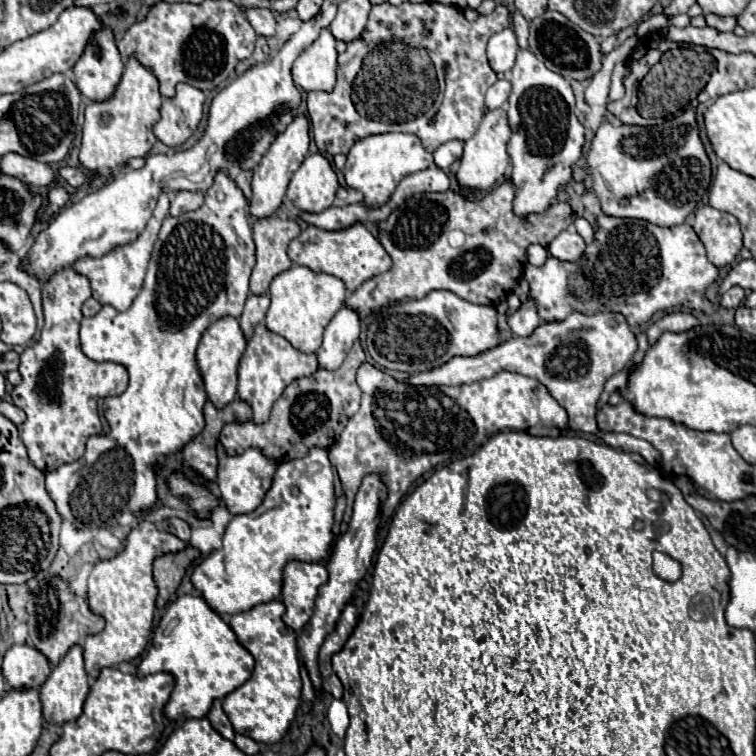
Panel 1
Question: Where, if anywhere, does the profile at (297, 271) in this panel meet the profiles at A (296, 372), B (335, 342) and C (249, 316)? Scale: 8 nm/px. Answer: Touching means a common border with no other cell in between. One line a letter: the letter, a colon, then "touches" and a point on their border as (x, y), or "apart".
A: touches (286, 340)
B: touches (326, 326)
C: touches (269, 305)

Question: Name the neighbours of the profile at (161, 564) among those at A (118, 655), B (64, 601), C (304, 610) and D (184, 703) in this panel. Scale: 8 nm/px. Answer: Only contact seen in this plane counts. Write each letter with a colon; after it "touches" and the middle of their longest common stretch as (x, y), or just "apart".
A: touches (159, 556)
B: apart
C: apart
D: touches (167, 604)

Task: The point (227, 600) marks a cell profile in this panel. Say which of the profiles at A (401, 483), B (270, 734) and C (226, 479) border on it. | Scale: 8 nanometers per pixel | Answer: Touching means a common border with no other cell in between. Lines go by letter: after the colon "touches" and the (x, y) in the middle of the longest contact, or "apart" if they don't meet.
A: touches (330, 461)
B: touches (253, 606)
C: touches (273, 477)

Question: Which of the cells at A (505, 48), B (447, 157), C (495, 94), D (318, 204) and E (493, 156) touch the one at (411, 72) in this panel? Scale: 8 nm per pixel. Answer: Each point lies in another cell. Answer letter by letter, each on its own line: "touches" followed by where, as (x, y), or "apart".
A: touches (486, 53)
B: touches (448, 141)
C: touches (486, 91)
D: touches (325, 154)
E: touches (478, 126)

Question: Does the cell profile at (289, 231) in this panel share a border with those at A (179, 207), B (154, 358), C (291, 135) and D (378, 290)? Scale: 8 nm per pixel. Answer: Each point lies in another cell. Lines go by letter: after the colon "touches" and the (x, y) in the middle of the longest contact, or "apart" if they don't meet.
A: apart
B: touches (255, 254)
C: touches (265, 216)
D: apart

